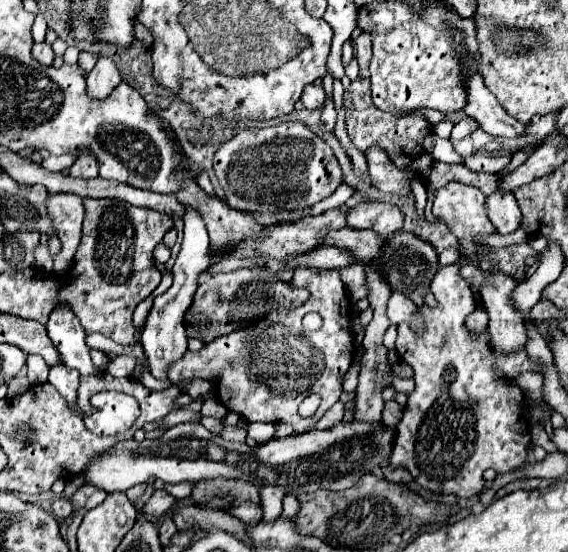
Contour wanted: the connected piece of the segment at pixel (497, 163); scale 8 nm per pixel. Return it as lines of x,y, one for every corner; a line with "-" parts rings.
470,153
464,157
464,165
470,171
488,171
488,173
496,173
500,169
504,169
510,163
510,155
486,155
486,153

